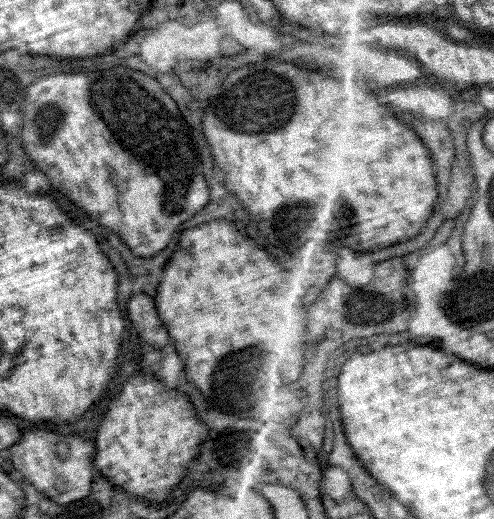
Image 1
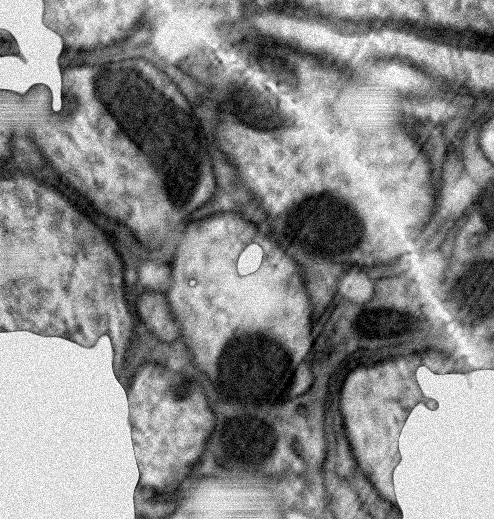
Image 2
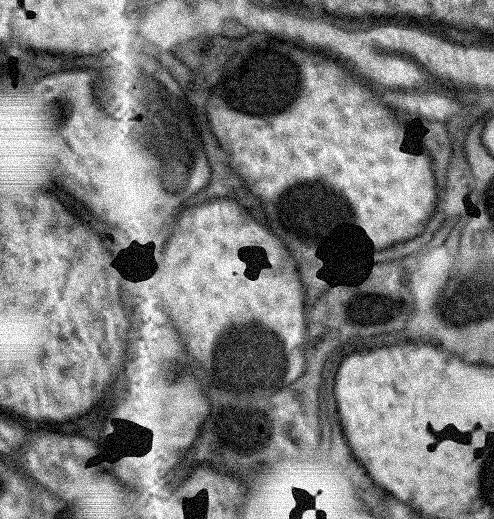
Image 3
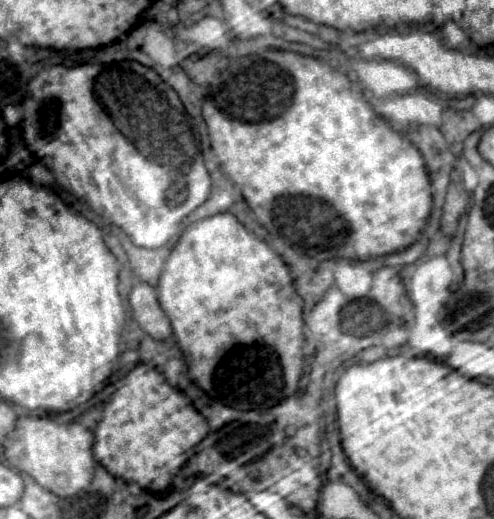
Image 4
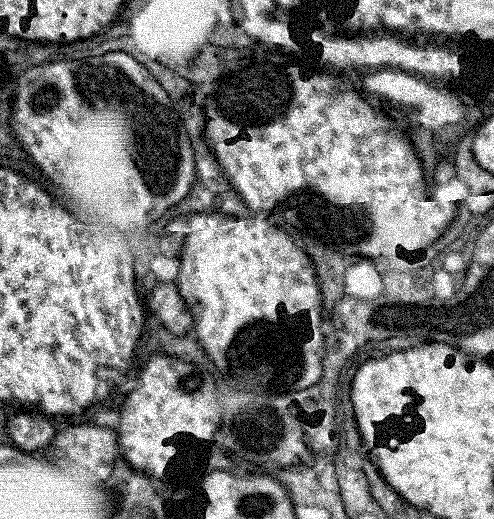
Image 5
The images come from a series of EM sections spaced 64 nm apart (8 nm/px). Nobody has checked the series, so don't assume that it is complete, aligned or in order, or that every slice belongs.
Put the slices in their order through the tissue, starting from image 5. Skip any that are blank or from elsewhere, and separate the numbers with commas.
5, 2, 3, 1, 4

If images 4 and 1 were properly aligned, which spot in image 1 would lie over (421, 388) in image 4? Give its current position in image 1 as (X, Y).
(423, 378)

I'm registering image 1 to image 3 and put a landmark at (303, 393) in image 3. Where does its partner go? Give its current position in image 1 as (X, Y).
(305, 392)

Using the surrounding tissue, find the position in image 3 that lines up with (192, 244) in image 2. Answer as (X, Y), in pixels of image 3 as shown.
(186, 229)

